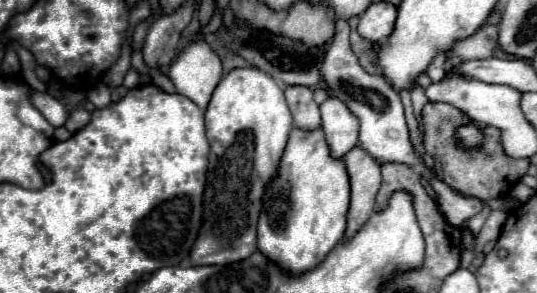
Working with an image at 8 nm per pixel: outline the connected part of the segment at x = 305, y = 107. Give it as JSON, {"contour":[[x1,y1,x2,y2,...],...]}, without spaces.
{"contour":[[288,86,284,90,288,108,294,118,294,126,304,132,320,128,320,110,312,98,312,90,306,86]]}

